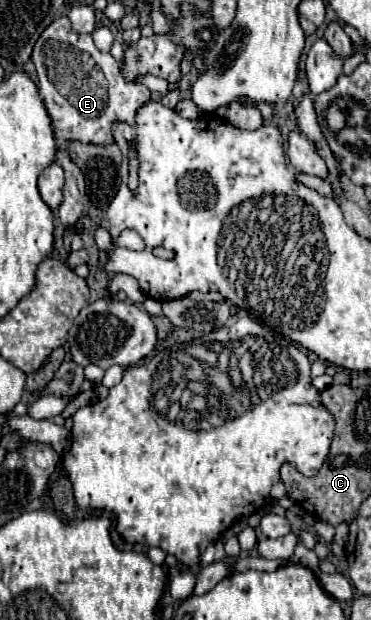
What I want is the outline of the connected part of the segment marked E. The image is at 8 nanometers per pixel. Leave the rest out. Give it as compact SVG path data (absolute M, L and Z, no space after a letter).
M56 18L36 40L32 60L36 64L40 96L46 102L60 142L80 140L82 144L112 144L112 124L116 120L134 124L138 108L148 104L150 90L140 84L128 84L112 54L94 46L90 34L74 34L68 18Z

